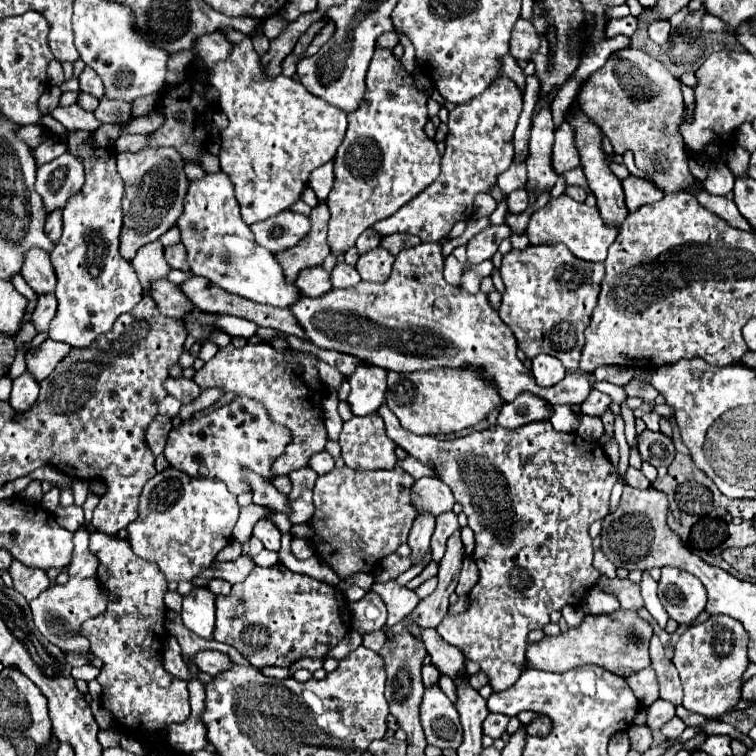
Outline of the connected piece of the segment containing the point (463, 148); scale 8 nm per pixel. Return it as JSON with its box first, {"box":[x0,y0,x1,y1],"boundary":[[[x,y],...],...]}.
{"box":[371,75,523,241],"boundary":[[[499,75],[481,95],[465,105],[457,105],[449,113],[449,133],[445,139],[445,153],[441,157],[441,175],[413,201],[405,203],[393,217],[371,225],[375,233],[417,235],[421,241],[437,241],[445,237],[453,225],[473,215],[473,199],[477,193],[487,193],[497,181],[499,173],[513,163],[513,131],[521,115],[523,95],[519,87],[507,77]]]}

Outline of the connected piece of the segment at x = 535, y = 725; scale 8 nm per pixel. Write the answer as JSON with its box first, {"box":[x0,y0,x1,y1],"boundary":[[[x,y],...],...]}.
{"box":[525,715,551,737],"boundary":[[[541,715],[541,717],[537,717],[535,721],[531,721],[525,729],[527,729],[527,733],[529,733],[529,735],[545,737],[545,735],[549,735],[549,733],[551,733],[551,721],[549,721],[545,715]]]}

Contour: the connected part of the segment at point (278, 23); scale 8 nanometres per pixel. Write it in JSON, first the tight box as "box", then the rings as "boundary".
{"box":[263,17,286,40],"boundary":[[[269,17],[264,21],[263,34],[269,40],[273,40],[280,35],[285,26],[286,25],[279,19],[279,17]]]}

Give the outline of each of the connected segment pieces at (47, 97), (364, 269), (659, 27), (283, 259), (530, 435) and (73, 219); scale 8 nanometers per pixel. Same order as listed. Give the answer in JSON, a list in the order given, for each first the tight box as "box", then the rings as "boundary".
[{"box":[39,87,63,113],"boundary":[[[49,87],[49,91],[45,91],[39,97],[39,109],[43,109],[43,113],[51,113],[59,105],[61,95],[63,95],[63,91],[59,87]]]},{"box":[355,247,395,283],"boundary":[[[377,247],[377,249],[371,249],[365,255],[361,255],[355,267],[363,281],[383,283],[391,275],[393,261],[395,261],[395,257],[391,253],[387,253],[383,247]]]},{"box":[649,19,671,43],"boundary":[[[663,19],[653,21],[653,23],[649,25],[649,37],[651,37],[651,41],[655,41],[655,43],[669,41],[669,39],[671,39],[671,27],[669,27],[669,21],[663,21]]]},{"box":[275,201,329,281],"boundary":[[[319,201],[311,211],[311,231],[285,253],[275,255],[277,263],[283,267],[285,281],[295,281],[297,275],[305,267],[317,267],[325,261],[329,255],[327,247],[327,221],[329,221],[329,209],[325,201]]]},{"box":[377,403,617,691],"boundary":[[[385,403],[377,409],[377,413],[385,421],[387,435],[411,457],[433,469],[435,477],[451,487],[455,501],[463,507],[463,513],[469,519],[469,527],[475,533],[473,559],[481,577],[469,593],[469,609],[459,615],[447,615],[439,623],[437,631],[467,659],[481,665],[481,671],[489,677],[493,691],[503,691],[527,669],[525,651],[529,631],[543,629],[553,611],[573,603],[579,605],[597,581],[599,571],[591,565],[593,549],[587,529],[591,523],[609,513],[609,497],[617,481],[617,473],[601,443],[585,441],[575,433],[555,431],[549,421],[533,421],[517,429],[493,425],[485,431],[449,441],[433,435],[413,435],[401,427]]]},{"box":[49,131,143,347],"boundary":[[[89,131],[69,133],[67,143],[79,147],[85,165],[85,185],[79,193],[69,197],[63,209],[63,235],[51,251],[51,263],[57,273],[55,297],[59,307],[51,321],[49,337],[53,341],[65,341],[71,347],[89,347],[99,335],[113,327],[121,313],[131,311],[143,297],[133,265],[119,255],[123,181],[115,169],[115,153],[113,149],[91,149],[89,141]]]}]

